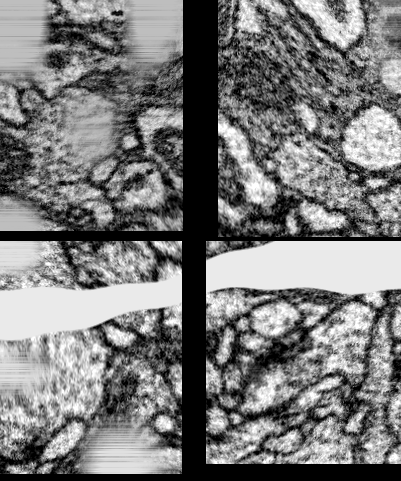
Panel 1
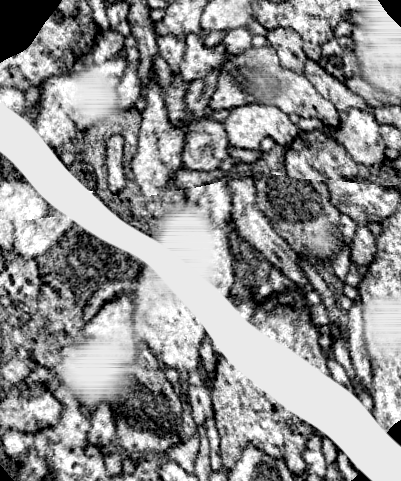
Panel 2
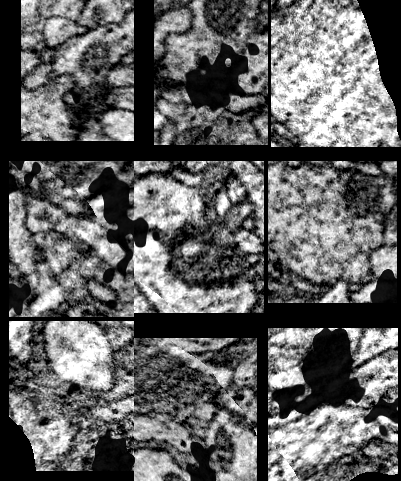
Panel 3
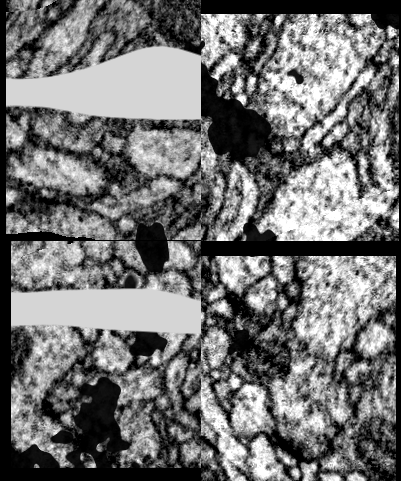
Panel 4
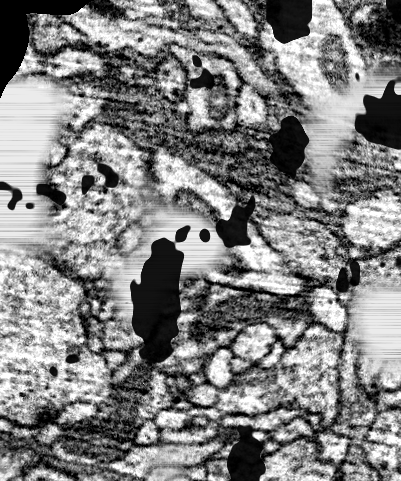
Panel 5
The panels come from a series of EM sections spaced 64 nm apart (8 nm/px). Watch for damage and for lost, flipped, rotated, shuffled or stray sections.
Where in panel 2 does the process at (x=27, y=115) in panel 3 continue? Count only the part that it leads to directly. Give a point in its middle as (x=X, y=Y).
(x=198, y=60)

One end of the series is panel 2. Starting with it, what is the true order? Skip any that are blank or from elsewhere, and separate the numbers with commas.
2, 4, 3, 1, 5

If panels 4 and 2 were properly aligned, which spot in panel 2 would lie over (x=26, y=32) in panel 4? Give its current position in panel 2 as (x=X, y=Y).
(x=198, y=140)

